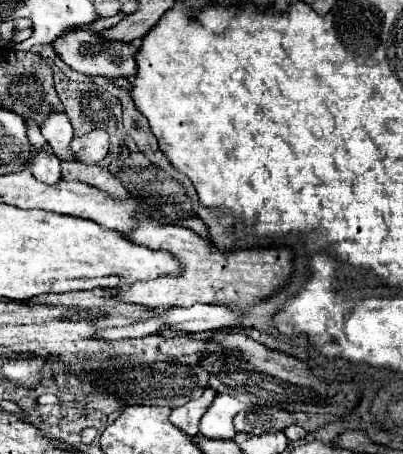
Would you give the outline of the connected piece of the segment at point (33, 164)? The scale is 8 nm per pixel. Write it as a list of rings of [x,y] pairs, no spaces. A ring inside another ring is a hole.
[[[35,152],[25,164],[35,178],[43,184],[57,184],[61,180],[61,162],[55,154],[49,152]]]

